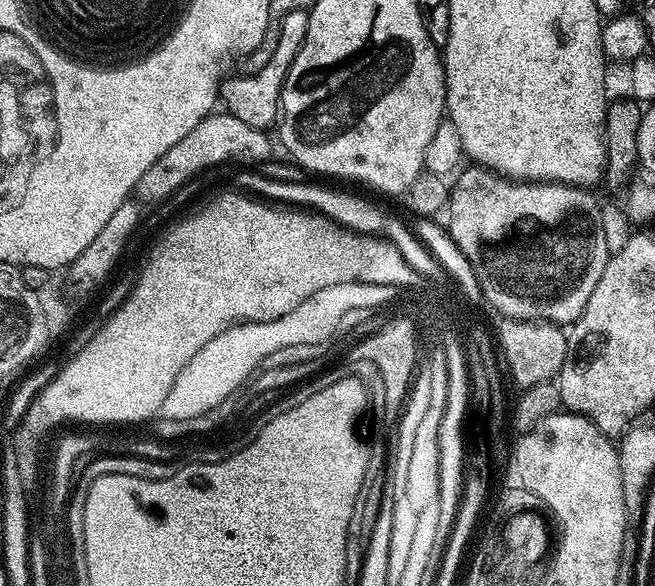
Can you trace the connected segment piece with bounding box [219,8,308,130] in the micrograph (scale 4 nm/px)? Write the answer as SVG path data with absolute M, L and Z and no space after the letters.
M296 8L292 12L279 17L278 46L274 46L274 54L270 57L270 62L258 70L258 74L253 76L237 75L237 80L233 78L225 79L220 85L219 99L223 107L234 118L239 118L241 122L246 122L246 126L254 126L265 130L271 129L277 123L280 115L280 95L286 82L286 74L306 38L308 29L308 12L302 8Z

